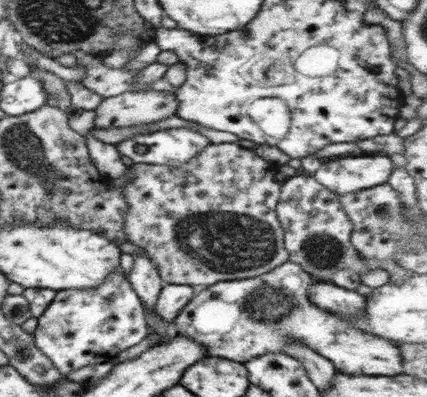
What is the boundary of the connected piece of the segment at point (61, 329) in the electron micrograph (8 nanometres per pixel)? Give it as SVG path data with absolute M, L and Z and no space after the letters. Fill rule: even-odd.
M116 268L98 288L58 290L54 300L37 318L34 344L63 376L85 366L108 363L119 352L140 344L147 337L142 305L124 270Z

